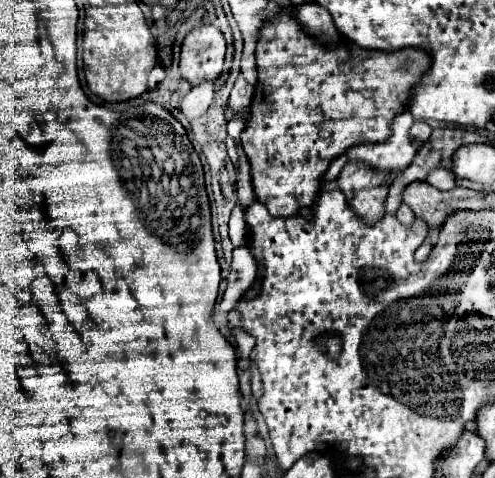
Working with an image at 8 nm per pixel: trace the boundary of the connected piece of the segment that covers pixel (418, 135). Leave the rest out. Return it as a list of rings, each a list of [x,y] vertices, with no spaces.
[[[415,121],[413,127],[409,129],[409,141],[413,147],[421,147],[431,135],[431,127],[425,121]]]

